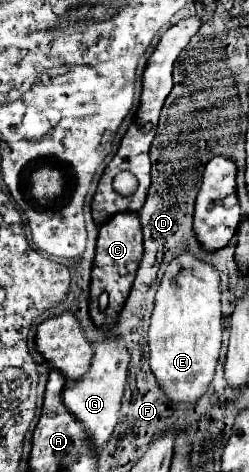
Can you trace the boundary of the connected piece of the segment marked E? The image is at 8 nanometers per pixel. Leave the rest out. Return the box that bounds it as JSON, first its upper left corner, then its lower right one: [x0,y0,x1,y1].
[149,251,221,401]

